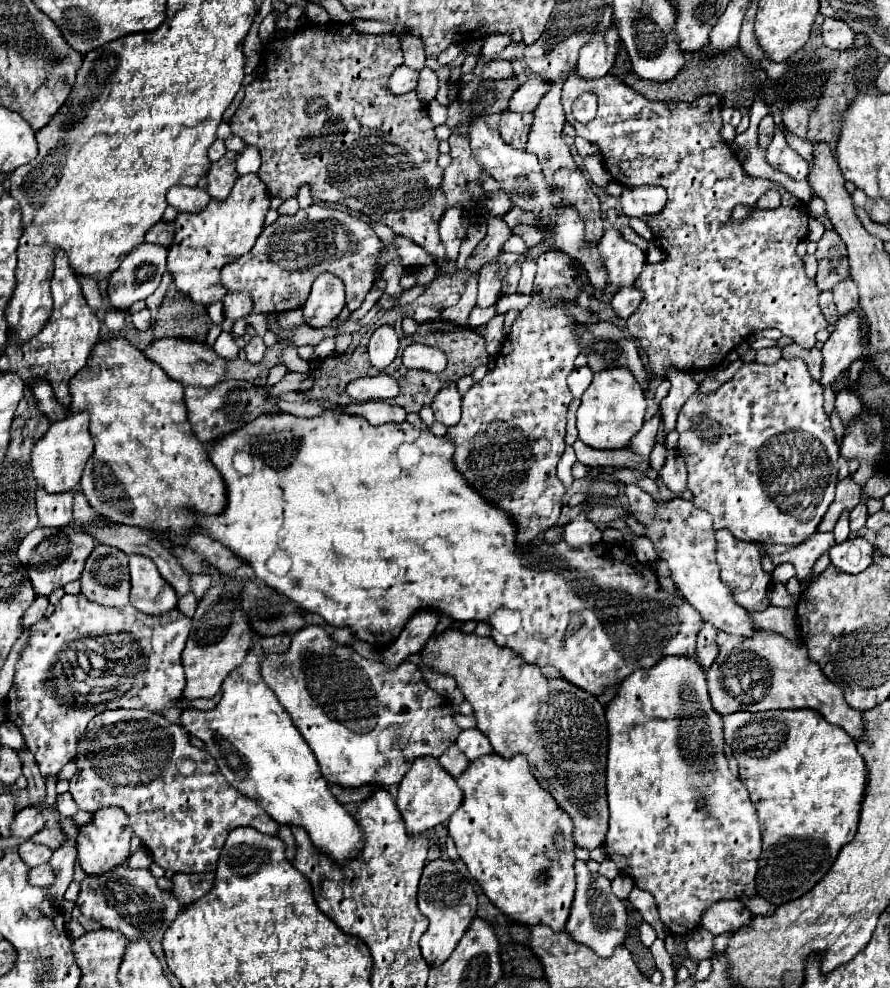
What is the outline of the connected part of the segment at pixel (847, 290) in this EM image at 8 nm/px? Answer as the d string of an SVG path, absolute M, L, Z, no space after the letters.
M845 278L839 284L835 284L831 294L833 294L833 300L835 300L835 306L837 306L839 314L849 312L855 306L859 306L859 294L857 294L855 282L851 278Z

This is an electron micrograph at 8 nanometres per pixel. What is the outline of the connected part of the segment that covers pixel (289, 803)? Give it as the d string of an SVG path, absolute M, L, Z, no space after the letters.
M253 650L247 652L239 670L223 680L217 706L211 710L187 708L181 712L181 724L191 736L205 742L205 750L215 758L225 780L259 802L275 822L303 826L315 848L327 852L333 860L345 862L357 856L363 846L359 826L335 800L327 780L319 772L311 748L263 682L259 658Z

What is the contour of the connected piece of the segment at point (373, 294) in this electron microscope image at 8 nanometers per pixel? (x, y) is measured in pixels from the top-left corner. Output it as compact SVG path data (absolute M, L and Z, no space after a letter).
M382 279L376 280L360 308L352 312L348 320L357 321L363 318L373 308L377 300L379 300L379 298L384 294L385 287L385 282Z

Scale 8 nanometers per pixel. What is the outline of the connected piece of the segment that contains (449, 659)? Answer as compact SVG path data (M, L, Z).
M447 628L445 632L431 636L419 654L421 654L421 662L423 662L425 666L429 666L431 670L435 670L435 672L439 672L439 674L447 674L447 676L451 676L451 678L457 682L457 688L463 692L465 700L471 702L471 706L473 706L473 710L475 710L477 728L483 730L483 732L487 734L487 738L489 738L489 742L491 742L491 746L493 746L493 750L495 750L497 754L501 754L501 756L511 756L511 754L515 754L515 752L521 752L521 754L527 756L527 760L529 760L529 768L531 768L533 776L537 778L537 782L539 782L539 784L541 784L541 786L543 786L543 788L545 788L545 790L557 800L557 804L563 806L563 810L571 816L573 826L575 826L575 832L573 832L575 844L577 844L577 846L583 846L583 848L587 848L587 850L601 848L601 846L605 844L607 818L609 818L609 814L607 814L607 800L605 800L605 780L603 780L605 762L607 762L607 724L605 724L605 716L603 716L603 712L605 712L603 704L597 702L597 698L591 696L589 692L577 688L575 684L571 684L571 682L567 682L567 680L563 680L563 678L545 678L539 666L535 666L535 664L527 664L527 662L525 662L521 656L517 656L511 648L497 646L493 638L481 638L481 636L477 636L475 632L465 634L465 632L461 632L461 630Z

